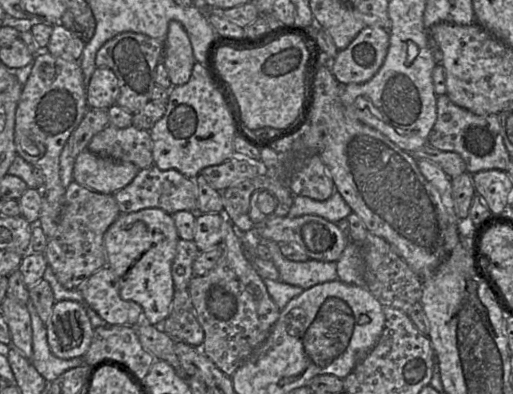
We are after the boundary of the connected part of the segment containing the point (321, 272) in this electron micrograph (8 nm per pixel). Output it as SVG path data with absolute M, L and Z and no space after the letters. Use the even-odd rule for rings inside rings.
M265 241L270 257L279 272L279 281L308 289L314 285L338 279L336 262L310 259L291 261L281 252L274 241Z

